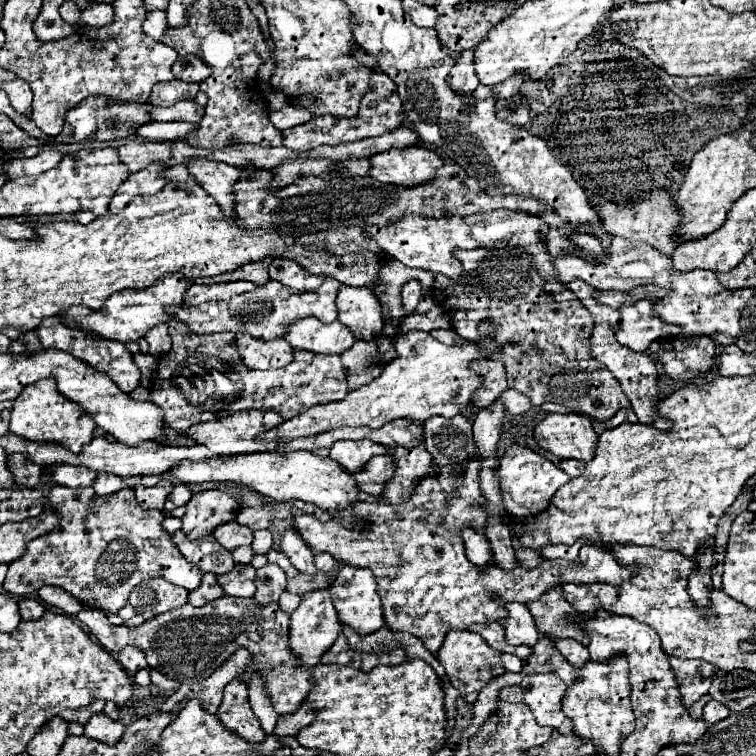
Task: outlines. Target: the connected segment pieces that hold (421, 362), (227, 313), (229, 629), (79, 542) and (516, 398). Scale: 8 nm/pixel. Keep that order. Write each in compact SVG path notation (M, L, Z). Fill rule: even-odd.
M418 330L400 334L394 344L400 356L394 362L390 362L376 380L348 392L348 396L340 402L312 406L300 416L282 422L274 430L268 430L258 438L274 444L286 444L294 438L316 436L320 432L334 430L340 426L382 428L382 424L388 424L390 420L396 418L406 418L422 424L424 420L436 414L444 418L454 418L470 404L470 398L480 384L480 378L468 368L468 362L484 358L500 348L488 336L484 336L478 346L466 340L462 340L462 346L446 346L434 340L430 332L418 332Z
M326 278L324 284L312 292L294 292L294 290L286 288L284 284L270 280L268 284L258 286L252 292L246 292L242 296L234 296L232 300L226 300L226 302L206 302L206 304L200 304L196 308L184 308L184 306L170 308L170 316L174 320L184 322L192 334L248 332L248 334L262 338L262 340L274 340L274 338L282 338L296 318L314 316L320 322L336 320L336 316L338 316L336 296L338 296L340 286L342 284L336 282L334 278Z
M222 596L202 608L184 604L182 608L156 616L142 626L126 628L122 640L122 644L138 646L146 654L150 668L178 682L204 680L214 672L214 668L220 668L226 656L232 656L238 648L250 648L254 660L240 680L248 684L254 672L262 674L266 680L266 692L278 714L296 712L310 690L310 670L298 668L294 654L286 646L288 614L278 606L278 602L260 606L254 598ZM158 632L162 634L162 640L158 640Z
M54 486L50 490L52 508L62 514L54 532L28 544L26 554L8 566L4 590L14 596L32 596L42 586L60 586L84 606L118 614L128 604L130 592L146 578L166 578L168 582L194 590L202 572L194 568L176 548L162 528L160 510L144 510L134 500L134 490L124 488L114 496L98 496L94 488Z
M506 390L506 392L500 396L500 400L502 400L502 404L506 406L506 410L512 412L512 414L522 414L522 412L530 410L530 406L532 406L530 400L528 400L524 394L514 392L514 390Z

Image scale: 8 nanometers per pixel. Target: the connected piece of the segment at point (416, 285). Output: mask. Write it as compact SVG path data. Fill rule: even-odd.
M408 280L404 286L402 286L402 304L408 312L414 312L414 308L418 306L420 298L424 296L424 288L418 280Z

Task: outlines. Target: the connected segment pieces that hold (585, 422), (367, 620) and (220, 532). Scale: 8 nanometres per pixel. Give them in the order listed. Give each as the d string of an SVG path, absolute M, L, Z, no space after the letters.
M548 414L534 428L536 444L558 456L558 458L576 458L592 460L596 450L596 432L592 420L580 414Z
M342 566L336 580L330 584L330 594L332 594L334 608L338 612L338 622L340 624L350 626L356 632L362 632L364 636L370 634L370 632L376 632L378 628L384 626L382 604L380 604L378 592L376 592L376 580L374 580L374 574L368 568Z
M228 522L216 528L214 538L228 550L236 550L240 546L251 545L253 541L253 531L247 526L242 526L238 522Z

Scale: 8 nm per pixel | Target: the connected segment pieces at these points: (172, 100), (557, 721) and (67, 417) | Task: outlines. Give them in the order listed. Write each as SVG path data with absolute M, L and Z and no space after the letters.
M182 80L158 82L152 88L150 102L154 106L174 106L180 100L194 100L196 92L198 92L198 84L186 84Z
M528 674L522 680L524 702L530 706L538 724L550 726L560 734L572 734L572 722L562 712L562 696L566 684L556 674Z
M38 380L34 384L28 384L24 392L14 400L12 418L10 418L10 434L20 436L22 440L30 442L46 442L46 444L60 444L68 448L70 452L78 454L86 444L92 440L94 432L94 420L86 416L86 412L76 404L60 396L56 390L54 380Z

